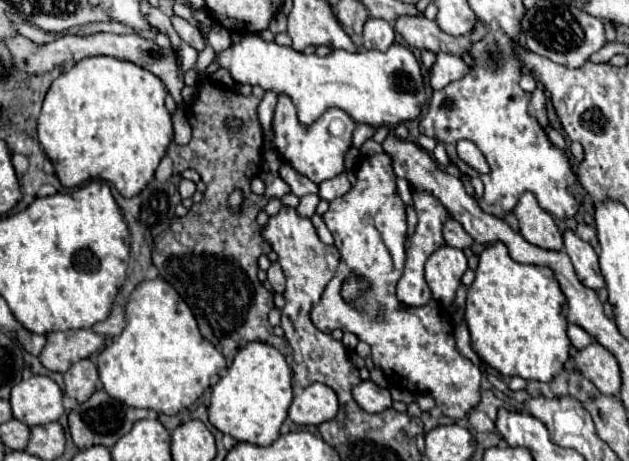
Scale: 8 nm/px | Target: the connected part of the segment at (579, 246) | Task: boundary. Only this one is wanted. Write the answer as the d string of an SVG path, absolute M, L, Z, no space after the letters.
M564 232L564 246L566 246L566 254L572 260L572 266L576 270L578 280L592 290L600 290L606 286L606 280L600 272L600 262L598 262L598 254L594 252L594 248L584 242L582 238L578 238L574 232Z

